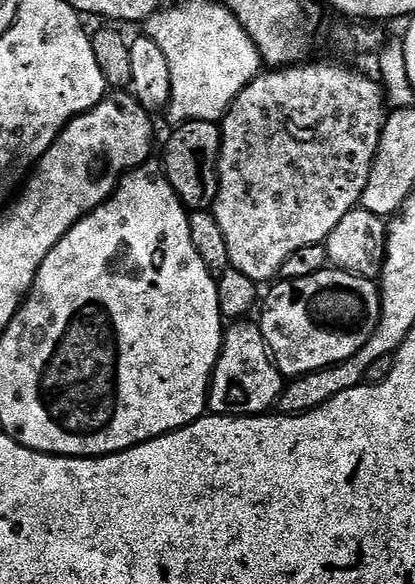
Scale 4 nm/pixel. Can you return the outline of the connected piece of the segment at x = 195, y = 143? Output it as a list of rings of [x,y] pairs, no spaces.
[[[191,121],[182,123],[165,147],[163,170],[189,211],[207,211],[217,196],[217,161],[221,158],[221,129],[217,123]]]

